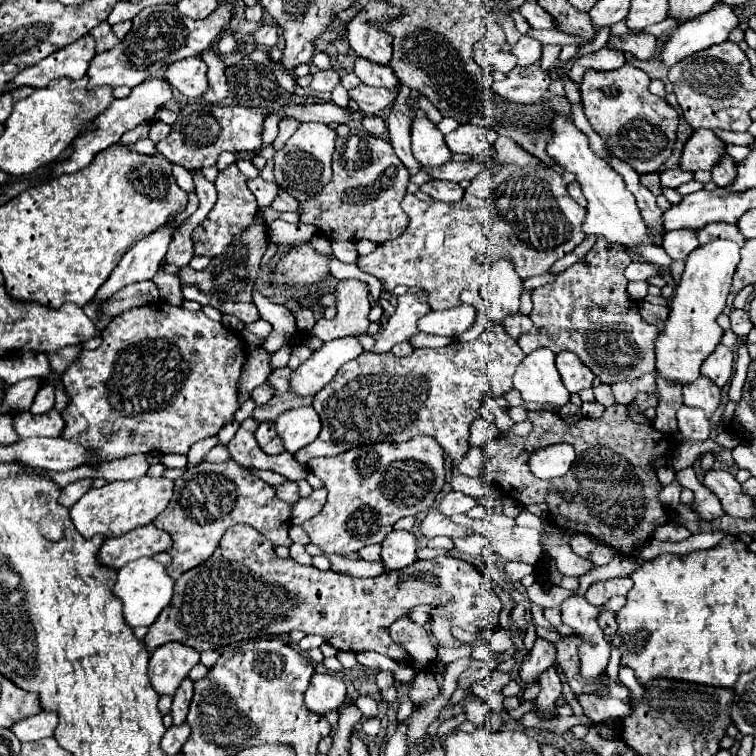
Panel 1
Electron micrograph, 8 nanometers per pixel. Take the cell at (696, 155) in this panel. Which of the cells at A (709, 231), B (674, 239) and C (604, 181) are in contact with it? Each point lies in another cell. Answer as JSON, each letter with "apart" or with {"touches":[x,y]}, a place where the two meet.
{"A":"apart","B":"apart","C":"apart"}

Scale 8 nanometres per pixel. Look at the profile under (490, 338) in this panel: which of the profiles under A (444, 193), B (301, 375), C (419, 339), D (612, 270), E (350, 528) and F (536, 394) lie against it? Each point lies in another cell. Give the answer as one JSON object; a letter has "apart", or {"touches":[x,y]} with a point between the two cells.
{"A":"apart","B":{"touches":[337,371]},"C":{"touches":[435,348]},"D":{"touches":[520,347]},"E":{"touches":[382,441]},"F":{"touches":[515,371]}}

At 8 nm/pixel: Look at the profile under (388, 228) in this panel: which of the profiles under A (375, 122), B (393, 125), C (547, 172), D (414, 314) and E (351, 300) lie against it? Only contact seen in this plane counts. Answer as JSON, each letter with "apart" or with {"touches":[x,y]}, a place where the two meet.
{"A":{"touches":[371,134]},"B":{"touches":[399,158]},"C":{"touches":[407,225]},"D":"apart","E":"apart"}

